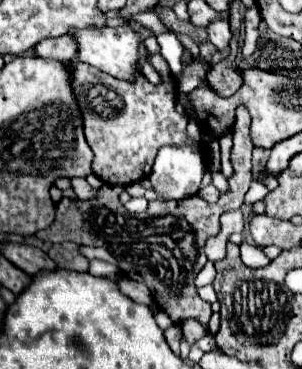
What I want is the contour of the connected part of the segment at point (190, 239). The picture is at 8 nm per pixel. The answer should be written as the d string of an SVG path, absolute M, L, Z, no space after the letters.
M103 184L99 188L97 208L93 208L93 200L67 200L63 198L57 204L57 224L51 226L51 232L39 232L37 238L45 242L75 242L81 246L101 246L107 248L115 260L119 270L137 282L149 286L155 304L167 312L167 316L177 322L185 322L189 318L199 320L205 330L211 318L211 304L201 300L197 288L193 284L199 270L207 264L207 256L203 246L207 238L219 234L219 216L225 210L241 208L243 198L233 190L221 194L217 204L205 204L201 196L189 196L185 200L171 200L171 202L149 202L147 212L131 214L119 202L119 194L123 192L121 186Z

